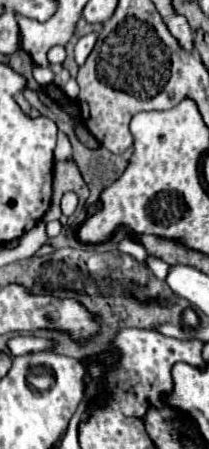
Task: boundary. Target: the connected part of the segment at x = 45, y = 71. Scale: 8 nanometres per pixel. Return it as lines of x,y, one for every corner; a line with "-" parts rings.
32,64
32,72
34,72
34,80
40,84
40,86
46,86
54,80
54,74
50,68
44,68
44,66
38,66
38,64

